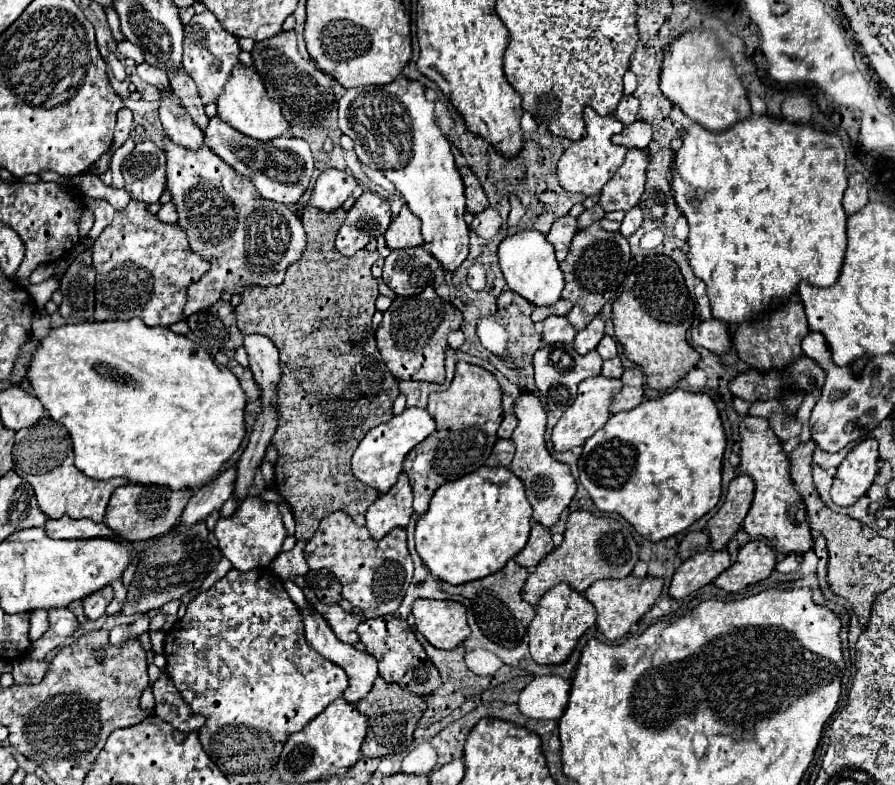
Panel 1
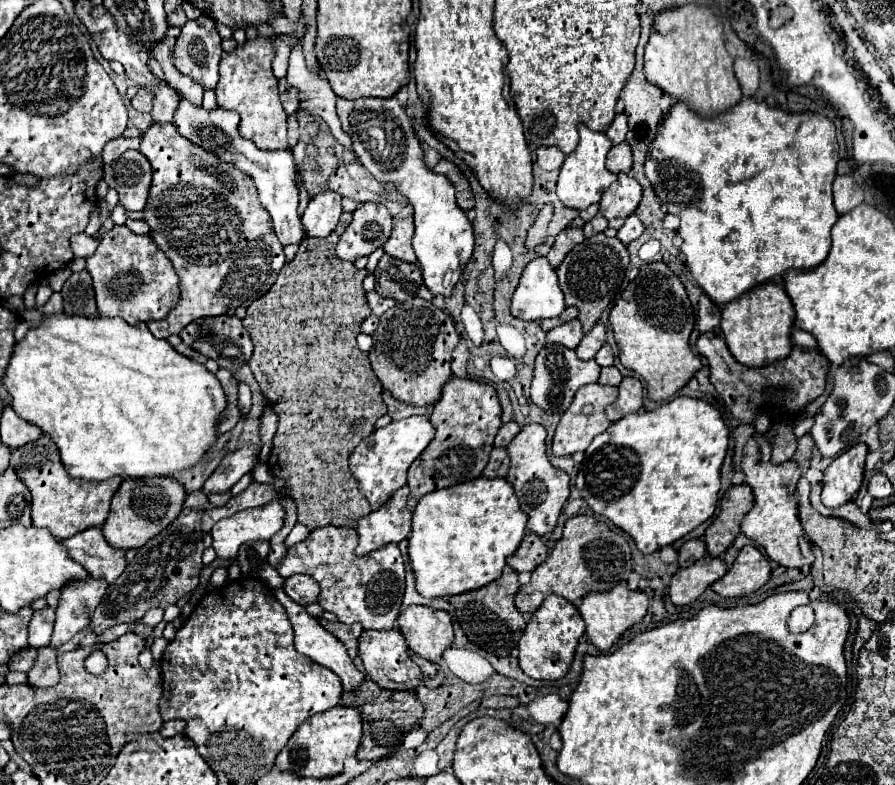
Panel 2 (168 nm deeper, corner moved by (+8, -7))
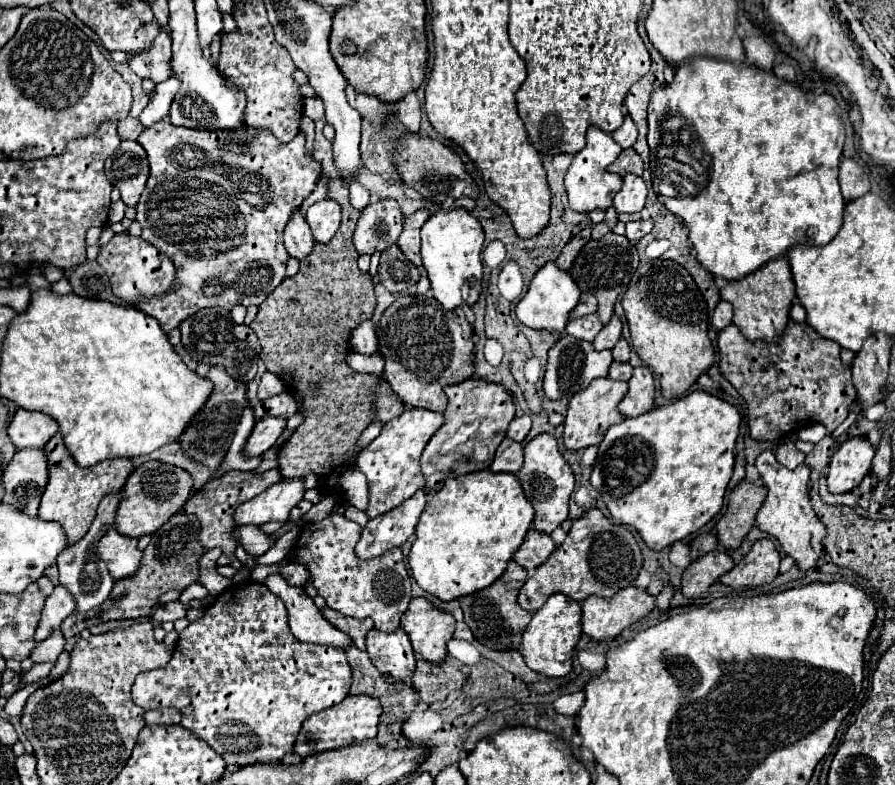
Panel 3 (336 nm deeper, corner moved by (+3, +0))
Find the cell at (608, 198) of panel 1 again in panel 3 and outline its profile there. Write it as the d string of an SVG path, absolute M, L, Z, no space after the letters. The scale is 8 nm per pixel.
M633 173L623 177L621 191L613 197L613 207L617 213L635 213L645 207L647 187L645 181Z

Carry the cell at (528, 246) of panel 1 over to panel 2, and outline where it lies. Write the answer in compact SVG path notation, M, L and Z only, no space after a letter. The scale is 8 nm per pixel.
M546 258L532 260L524 268L520 284L512 296L512 316L526 322L538 322L560 316L564 308L564 294L558 286L556 270Z

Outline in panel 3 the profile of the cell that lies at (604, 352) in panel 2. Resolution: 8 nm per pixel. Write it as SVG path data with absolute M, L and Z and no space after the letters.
M625 339L617 341L617 345L613 347L613 361L629 361L629 353L631 353L631 347Z

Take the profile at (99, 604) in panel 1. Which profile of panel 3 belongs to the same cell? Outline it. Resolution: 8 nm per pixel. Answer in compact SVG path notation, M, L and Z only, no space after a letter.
M121 491L119 493L111 493L109 497L103 497L105 501L99 503L97 515L89 527L89 531L83 535L83 539L79 539L75 545L69 545L59 557L57 557L57 565L59 571L59 581L65 589L69 589L69 593L75 599L75 609L77 611L89 611L97 605L101 605L107 597L109 591L113 587L113 577L109 577L109 569L105 569L105 561L101 561L95 553L95 545L97 541L105 535L107 527L113 525L115 519L115 511L117 511L117 503L121 499Z

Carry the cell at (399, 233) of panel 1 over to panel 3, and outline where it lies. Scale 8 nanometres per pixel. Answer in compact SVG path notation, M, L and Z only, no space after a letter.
M419 209L419 211L415 211L413 215L405 217L403 231L401 231L399 239L397 239L397 247L399 247L399 249L407 255L407 259L409 259L413 265L417 265L417 267L421 267L421 255L419 255L419 251L421 251L421 239L419 239L419 229L421 229L421 225L427 221L429 215L431 215L431 213L429 213L427 209Z

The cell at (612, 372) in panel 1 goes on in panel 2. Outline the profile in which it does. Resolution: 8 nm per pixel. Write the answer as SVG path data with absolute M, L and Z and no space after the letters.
M608 366L608 368L602 368L598 382L608 384L608 386L618 386L622 382L622 374L618 372L616 366Z

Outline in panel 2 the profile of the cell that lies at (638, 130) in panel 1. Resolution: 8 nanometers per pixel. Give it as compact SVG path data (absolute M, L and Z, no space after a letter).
M624 142L624 144L618 144L614 146L610 152L608 152L608 160L606 160L606 168L614 174L620 174L620 172L630 172L632 170L632 148Z

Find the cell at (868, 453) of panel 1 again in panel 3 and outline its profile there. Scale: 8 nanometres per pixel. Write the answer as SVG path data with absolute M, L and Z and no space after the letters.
M853 437L841 443L829 463L827 485L831 493L853 491L871 469L875 447L867 437Z

